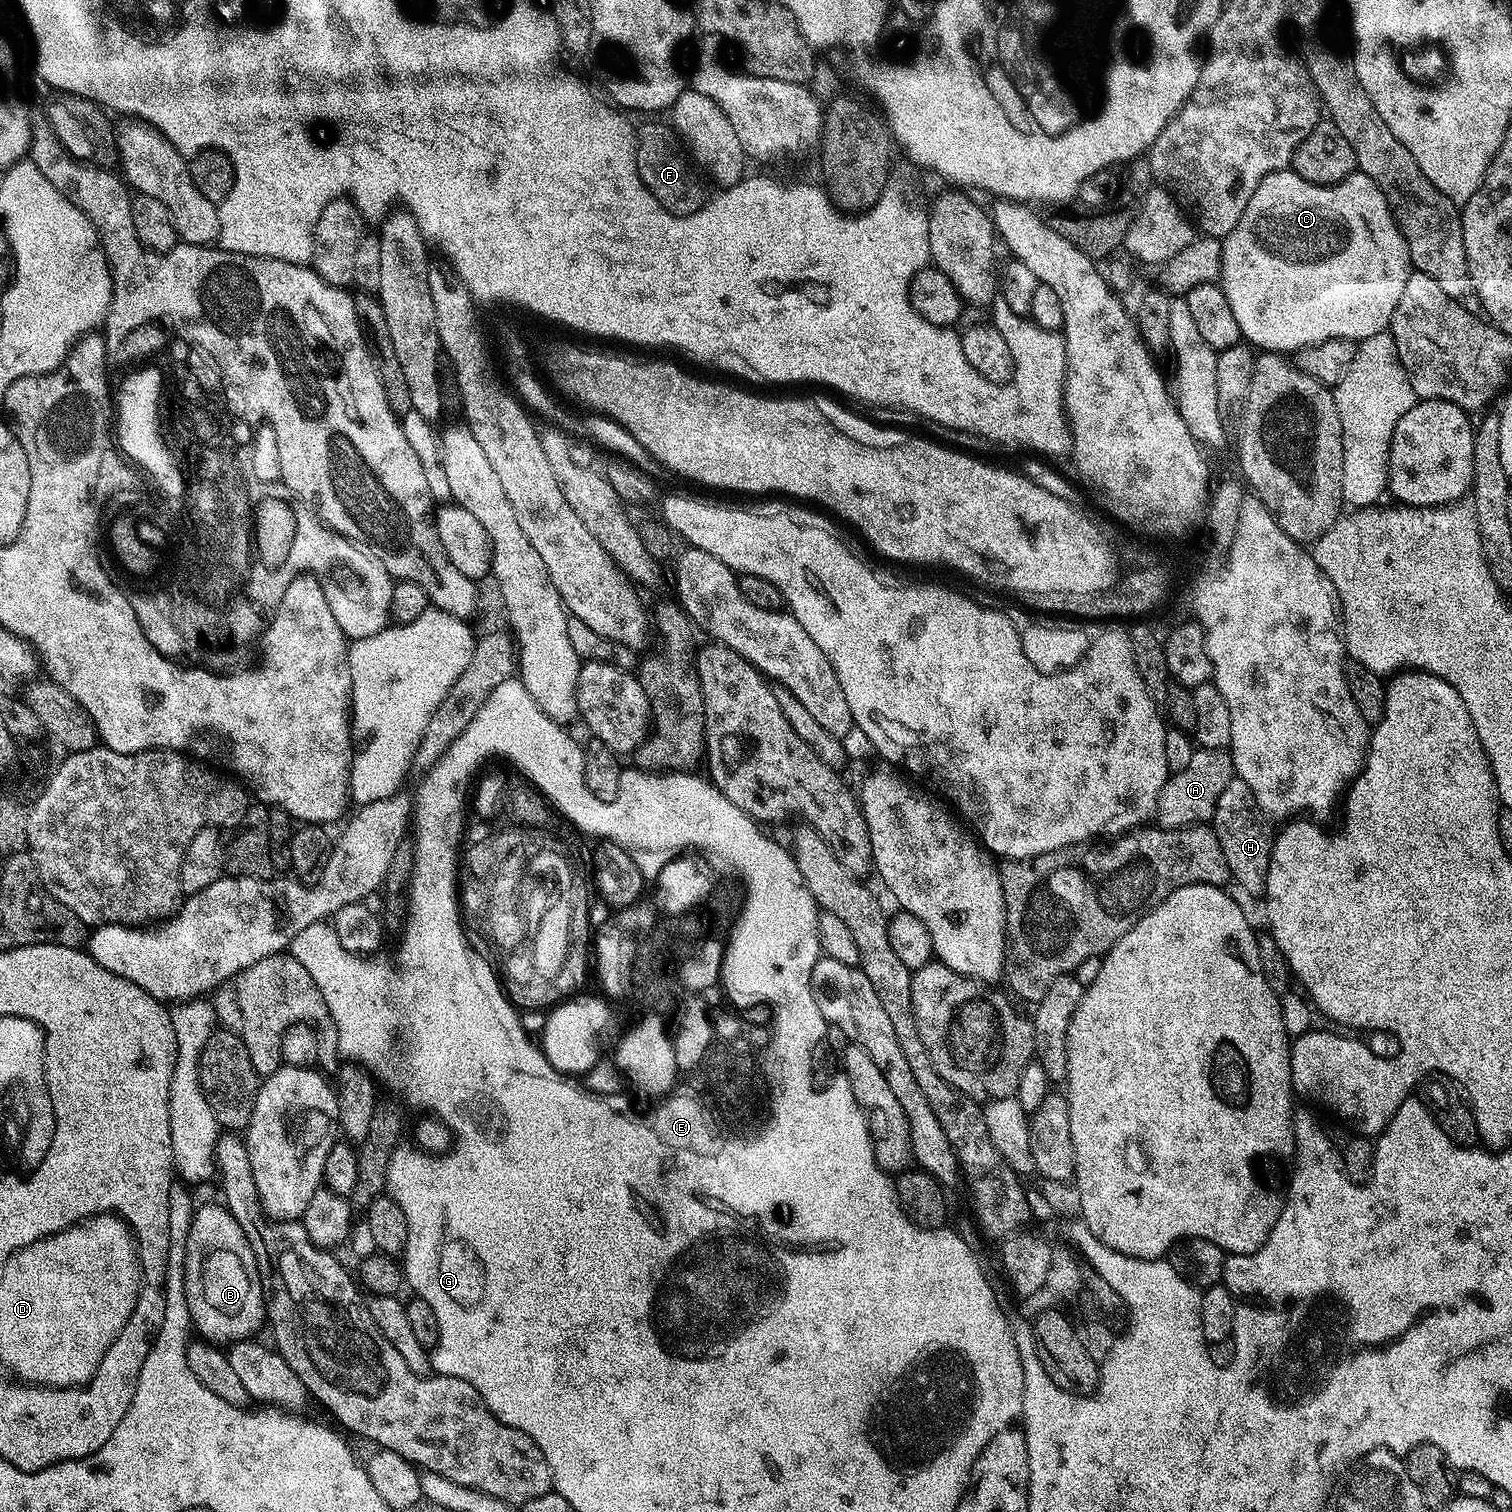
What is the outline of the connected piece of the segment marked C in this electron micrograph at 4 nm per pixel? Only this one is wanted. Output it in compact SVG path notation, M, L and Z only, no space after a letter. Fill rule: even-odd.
M1283 167L1277 172L1266 174L1266 178L1258 182L1258 190L1250 194L1250 202L1242 206L1242 214L1238 214L1238 218L1234 220L1234 226L1230 226L1228 233L1222 237L1222 274L1218 283L1224 289L1226 302L1230 306L1230 311L1234 313L1238 326L1242 326L1245 341L1249 345L1252 343L1254 347L1261 348L1264 354L1276 354L1272 352L1287 354L1299 348L1314 346L1318 342L1326 342L1330 338L1359 342L1366 338L1374 338L1374 334L1389 331L1396 318L1398 302L1402 302L1402 294L1406 294L1406 286L1412 281L1413 275L1410 250L1406 250L1406 238L1402 238L1390 214L1390 206L1386 206L1386 194L1382 194L1382 186L1378 186L1374 178L1358 170L1353 176L1346 178L1346 182L1323 188L1306 182L1302 174Z

